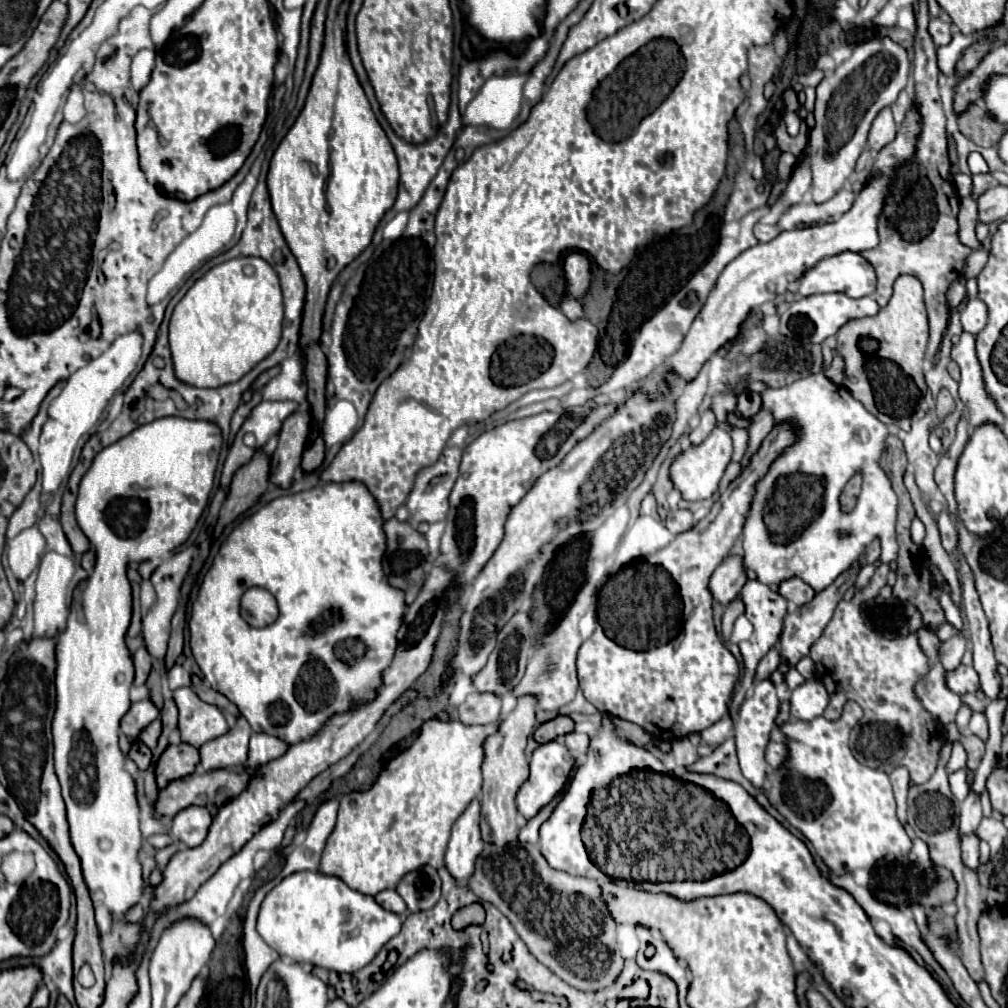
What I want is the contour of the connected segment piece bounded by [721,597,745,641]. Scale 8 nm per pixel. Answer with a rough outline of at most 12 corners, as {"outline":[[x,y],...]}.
{"outline":[[741,597],[723,613],[723,639],[727,641],[735,619],[745,611]]}

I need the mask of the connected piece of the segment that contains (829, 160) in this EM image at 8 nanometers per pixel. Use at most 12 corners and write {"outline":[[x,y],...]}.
{"outline":[[871,39],[817,85],[813,201],[851,177],[869,127],[911,61]]}

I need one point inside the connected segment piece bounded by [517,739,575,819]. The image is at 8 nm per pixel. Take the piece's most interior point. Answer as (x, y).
(551, 763)

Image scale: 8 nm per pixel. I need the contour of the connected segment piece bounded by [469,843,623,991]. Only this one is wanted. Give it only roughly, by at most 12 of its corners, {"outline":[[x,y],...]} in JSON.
{"outline":[[537,845],[485,849],[469,877],[533,957],[579,991],[623,959],[597,881]]}

